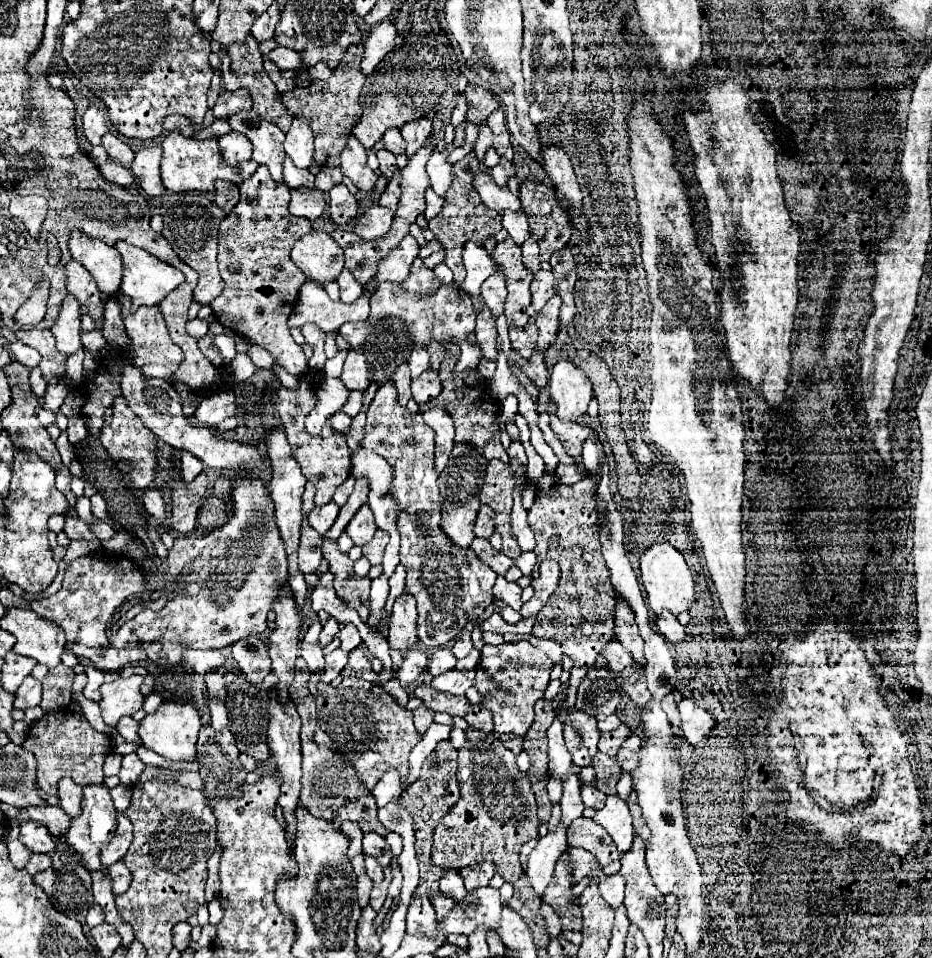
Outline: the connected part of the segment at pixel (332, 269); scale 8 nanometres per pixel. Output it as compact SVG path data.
M317 229L295 243L291 259L309 279L319 281L321 285L337 279L343 269L343 249L329 233Z

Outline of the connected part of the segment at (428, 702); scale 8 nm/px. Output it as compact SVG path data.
M425 683L415 687L415 697L421 699L425 707L429 707L429 709L433 709L435 712L449 713L451 717L455 717L455 715L465 717L469 707L471 707L465 695L439 693L431 685L425 685Z

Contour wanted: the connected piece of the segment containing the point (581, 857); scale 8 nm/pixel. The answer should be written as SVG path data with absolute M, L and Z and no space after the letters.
M567 849L567 857L569 857L569 863L571 863L573 885L577 885L581 881L581 877L589 877L589 875L595 877L595 873L601 871L595 857L585 849Z

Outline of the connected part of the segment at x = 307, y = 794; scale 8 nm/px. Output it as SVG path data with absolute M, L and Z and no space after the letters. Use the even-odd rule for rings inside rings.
M298 657L295 662L295 681L289 685L289 697L297 705L297 711L303 721L303 727L301 727L303 777L301 777L301 795L299 795L301 805L307 807L315 817L327 819L335 825L341 825L345 819L349 819L349 821L357 821L363 833L379 833L381 837L385 837L389 831L379 823L375 799L371 791L367 791L367 787L359 783L359 777L355 775L355 767L351 767L351 763L347 763L347 759L343 759L337 751L331 751L329 747L319 747L313 743L315 697L307 689L309 674L305 661L302 657Z

